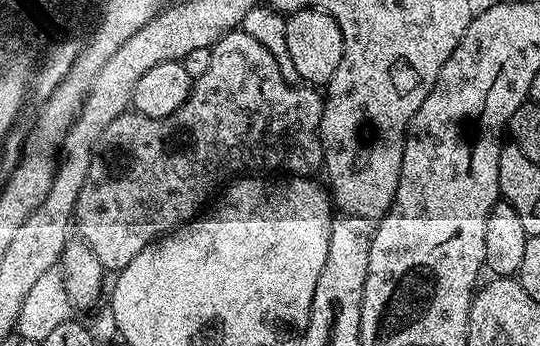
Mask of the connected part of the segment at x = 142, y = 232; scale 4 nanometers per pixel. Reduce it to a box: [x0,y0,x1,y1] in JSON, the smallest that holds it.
[73,28,325,272]

